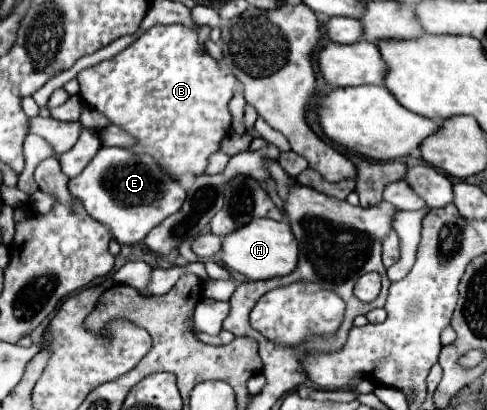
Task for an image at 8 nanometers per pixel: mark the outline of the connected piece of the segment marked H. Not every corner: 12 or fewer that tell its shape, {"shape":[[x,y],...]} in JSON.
{"shape":[[254,218],[222,242],[248,280],[286,276],[298,242],[288,222]]}

